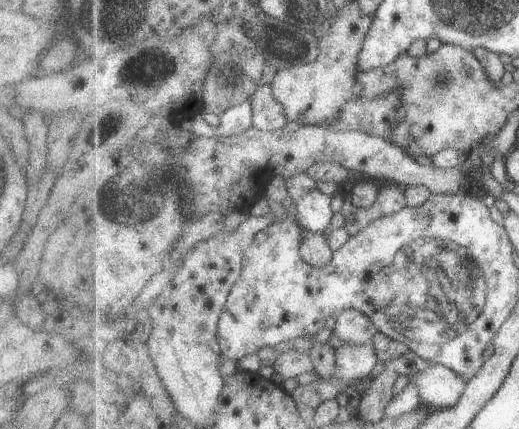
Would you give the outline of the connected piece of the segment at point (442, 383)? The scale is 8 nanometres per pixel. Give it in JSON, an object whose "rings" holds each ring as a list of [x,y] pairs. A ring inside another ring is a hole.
{"rings":[[[432,364],[425,371],[410,378],[411,382],[420,386],[424,405],[437,410],[455,407],[468,386],[468,380],[444,365]]]}

